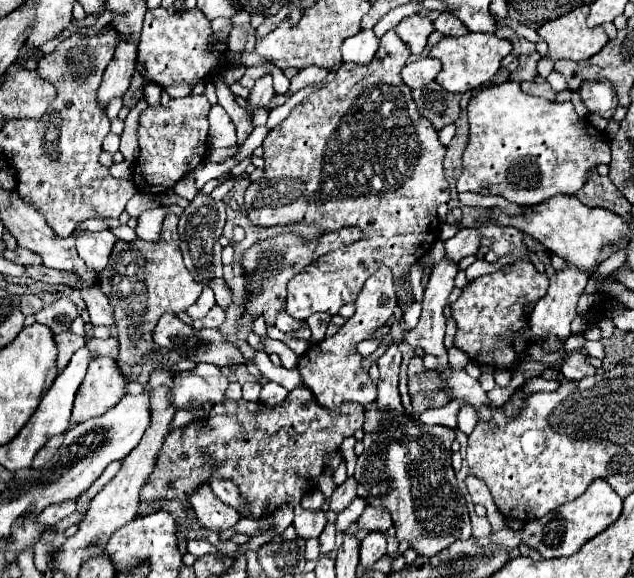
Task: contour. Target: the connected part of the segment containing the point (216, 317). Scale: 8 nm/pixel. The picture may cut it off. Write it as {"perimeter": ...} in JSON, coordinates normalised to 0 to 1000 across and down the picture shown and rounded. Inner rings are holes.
{"perimeter":[[[336,528],[333,538],[320,548],[320,552],[311,552],[301,559],[304,569],[326,569],[326,566],[336,566],[342,569],[349,559],[355,555],[355,538],[345,531],[345,528]]]}

